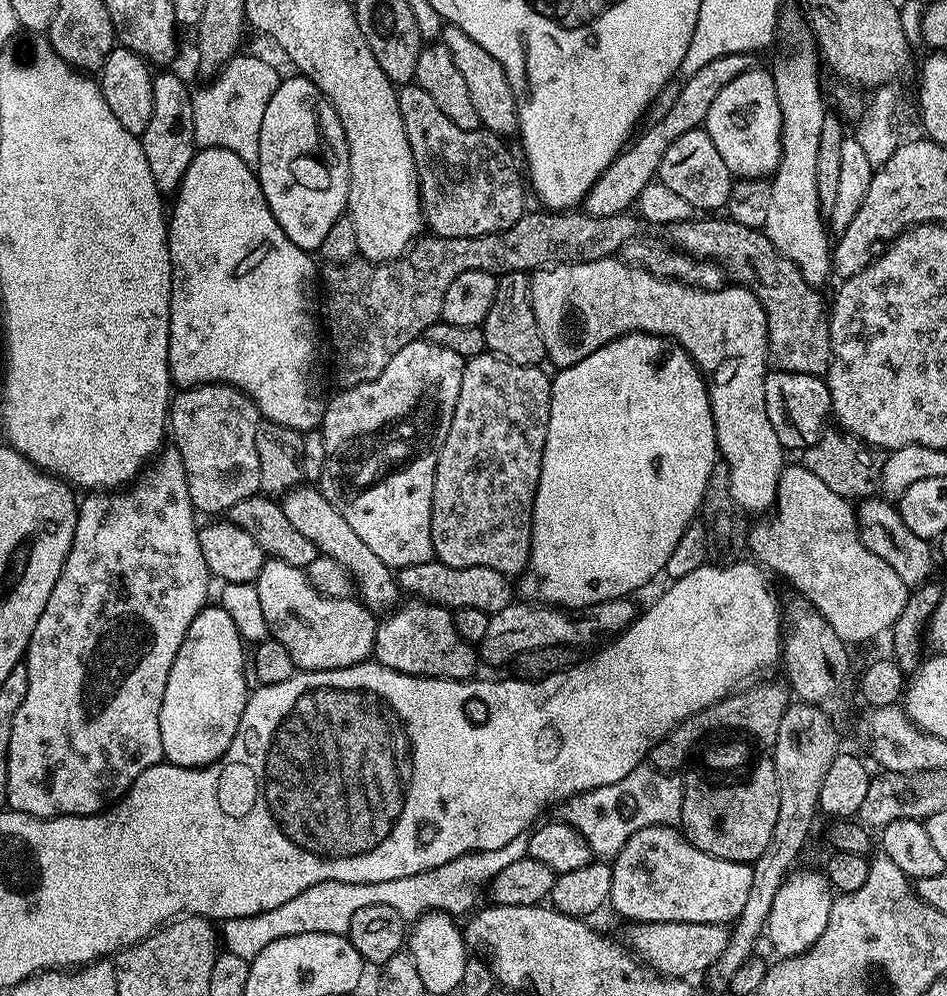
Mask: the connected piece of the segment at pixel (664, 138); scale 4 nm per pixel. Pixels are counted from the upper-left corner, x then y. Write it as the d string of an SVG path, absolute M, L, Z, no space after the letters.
M747 52L726 54L722 58L714 58L714 62L706 62L706 66L698 70L698 74L687 77L681 83L678 98L667 112L666 118L662 118L662 122L648 124L645 132L640 137L637 135L617 156L616 161L590 186L582 201L583 211L591 216L620 216L627 208L631 209L638 194L642 194L644 187L653 183L654 177L659 173L666 150L670 150L670 146L678 142L682 134L701 127L707 121L710 106L714 106L714 98L718 98L722 86L730 86L734 78L748 72L753 66L753 57Z

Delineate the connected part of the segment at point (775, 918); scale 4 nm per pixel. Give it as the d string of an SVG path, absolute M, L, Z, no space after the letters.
M800 872L789 875L784 885L774 894L774 906L770 906L766 925L766 940L772 943L777 957L803 957L812 948L826 929L826 918L830 916L830 908L834 896L830 891L827 875L816 872Z

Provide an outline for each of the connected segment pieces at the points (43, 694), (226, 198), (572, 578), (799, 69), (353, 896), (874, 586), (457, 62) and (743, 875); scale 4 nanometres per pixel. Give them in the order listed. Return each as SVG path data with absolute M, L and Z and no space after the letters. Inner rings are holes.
M168 446L155 457L154 463L127 489L126 504L134 504L136 514L146 508L148 510L148 532L136 534L118 534L116 544L104 546L104 566L90 568L67 568L62 566L62 574L58 582L54 582L54 590L50 590L50 598L46 601L46 610L42 610L42 618L38 618L38 626L34 626L34 634L28 643L26 663L28 666L28 685L26 698L22 706L18 706L18 714L14 714L14 726L10 726L10 750L8 751L8 808L14 812L25 812L41 818L50 816L94 816L105 808L116 803L127 792L128 787L136 781L138 774L150 766L164 760L162 750L162 734L158 726L158 718L162 710L162 698L166 694L166 678L170 678L170 666L174 666L174 658L190 630L190 622L194 622L197 614L206 607L208 600L208 580L210 573L206 566L206 558L202 558L202 546L198 542L198 531L192 530L188 536L188 560L180 556L180 544L176 540L168 540L168 528L192 528L198 524L198 516L192 507L190 490L186 482L186 466L182 466L182 454L178 454L175 446ZM124 578L124 598L120 596L120 580ZM124 608L130 608L128 616L142 616L146 620L144 636L122 636L116 630L116 612L122 614Z
M200 148L196 156L190 162L190 166L186 170L186 174L182 178L180 187L174 193L176 205L171 205L170 215L167 217L168 222L168 249L170 250L170 262L172 263L172 293L170 294L170 338L168 339L168 372L172 376L173 385L177 389L196 388L199 384L228 384L232 388L236 388L239 392L245 392L251 400L256 403L261 417L266 420L272 420L276 424L282 426L290 426L293 430L300 433L310 432L319 429L324 422L324 410L326 407L326 396L320 393L320 380L316 377L316 320L318 324L318 292L312 289L312 283L318 280L318 264L312 261L313 257L304 249L294 246L294 242L290 242L290 238L286 238L286 234L282 230L282 226L278 226L278 222L274 218L274 214L270 210L270 206L266 202L266 194L262 194L262 186L260 185L260 177L256 175L253 165L242 162L242 158L238 158L238 154L234 154L225 148Z
M632 332L629 336L619 336L606 346L594 350L590 358L582 358L582 362L559 369L555 374L557 376L551 377L550 426L542 454L542 474L532 511L530 572L536 575L536 592L540 595L537 597L543 603L575 610L614 598L631 597L631 592L646 587L656 575L660 576L665 571L683 532L701 511L706 478L710 478L710 470L718 463L718 449L705 373L697 368L685 348L666 336L652 336L649 332Z
M799 3L783 5L778 36L792 47L792 53L782 57L776 68L771 69L782 118L780 164L770 180L770 211L762 231L783 256L798 266L808 284L820 286L832 272L830 240L828 244L830 232L826 227L825 213L820 211L818 181L814 178L814 169L818 163L818 142L822 142L822 122L826 115L819 80L822 60Z
M422 871L406 879L392 879L390 882L378 884L316 883L309 889L295 895L287 904L276 908L276 920L272 920L272 924L280 924L280 932L284 932L287 936L297 936L304 933L338 933L345 935L349 928L350 919L358 910L362 910L365 906L376 905L391 906L408 922L420 918L425 913L432 911L432 874L430 871Z
M792 462L787 467L788 476L796 476L796 492L788 492L788 496L784 496L780 512L772 508L769 520L751 525L748 548L756 544L756 550L751 555L764 556L764 561L768 560L764 568L776 564L776 570L780 570L775 575L788 579L812 603L809 605L824 616L830 626L834 626L834 634L838 634L838 638L842 638L845 644L855 646L883 632L885 635L902 614L902 606L906 606L909 585L904 584L898 574L894 574L894 570L880 557L879 552L871 552L864 545L860 537L860 525L856 522L856 508L849 501L834 494L834 490L830 490L822 478L810 474L803 463Z
M451 26L443 29L442 42L446 46L446 50L450 50L450 58L454 58L454 66L458 66L462 79L466 81L470 98L474 101L474 110L478 110L481 125L501 138L508 138L511 132L513 135L518 128L516 99L510 82L506 78L506 70L502 70L498 58L494 58L494 54L482 50L482 46L478 46L478 42L474 42L474 38L462 34L462 30Z
M666 824L648 825L645 828L629 835L625 839L624 845L619 852L615 854L611 861L612 866L612 895L610 897L610 908L613 908L620 916L625 916L631 922L652 923L716 923L722 925L731 925L740 919L742 906L746 906L746 898L750 894L750 882L754 882L752 873L752 864L743 864L742 862L730 862L722 858L714 858L702 850L698 850L694 845L688 843L683 831L679 827Z

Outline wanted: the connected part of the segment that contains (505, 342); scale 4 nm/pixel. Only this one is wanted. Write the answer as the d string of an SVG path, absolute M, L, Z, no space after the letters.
M505 272L497 279L494 306L490 306L490 314L486 314L482 327L486 338L486 349L492 355L522 366L540 366L545 363L542 334L534 318L532 281L529 273Z

